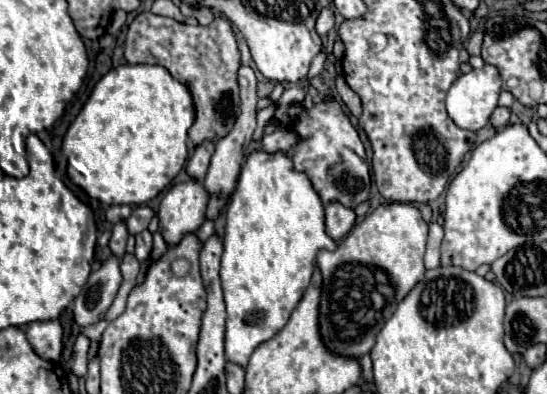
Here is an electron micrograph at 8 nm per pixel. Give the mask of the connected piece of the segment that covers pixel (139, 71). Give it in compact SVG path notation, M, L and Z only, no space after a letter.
M119 65L91 91L81 113L69 125L63 139L67 175L91 199L105 205L143 205L169 187L187 160L187 131L193 125L193 99L165 67L159 65Z

